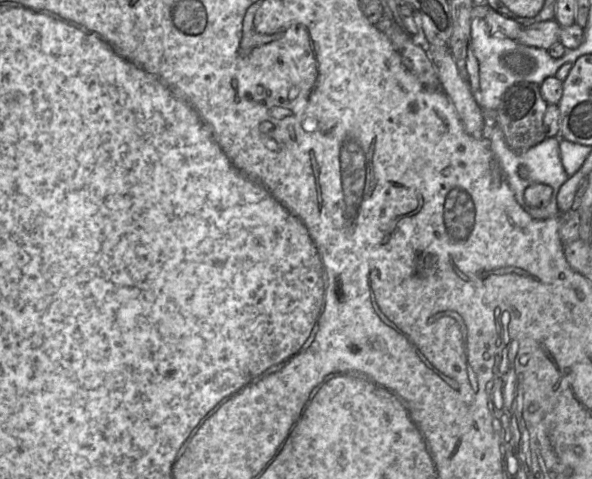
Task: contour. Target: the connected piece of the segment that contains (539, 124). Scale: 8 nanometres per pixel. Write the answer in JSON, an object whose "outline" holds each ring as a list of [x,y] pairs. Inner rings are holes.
{"outline":[[[521,81],[506,89],[495,111],[495,124],[502,130],[505,142],[513,152],[522,154],[547,137],[543,128],[547,106],[539,84]]]}

